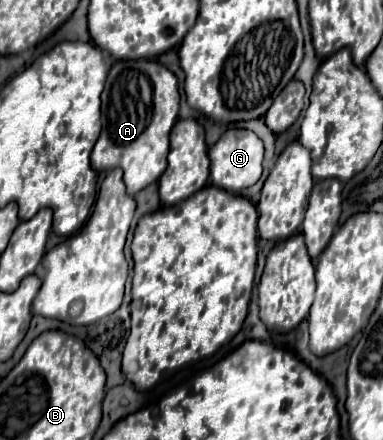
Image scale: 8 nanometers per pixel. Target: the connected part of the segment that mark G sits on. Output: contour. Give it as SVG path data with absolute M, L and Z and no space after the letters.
M229 128L221 138L209 148L211 158L211 182L223 190L239 192L243 188L253 186L261 178L261 162L263 162L263 144L261 140L245 130L245 128Z

